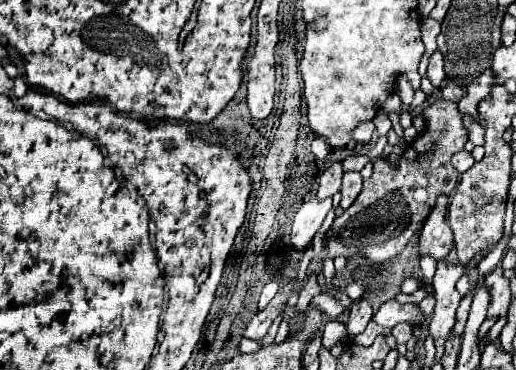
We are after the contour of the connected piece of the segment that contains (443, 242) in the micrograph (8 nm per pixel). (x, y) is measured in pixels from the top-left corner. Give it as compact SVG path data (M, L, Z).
M438 196L436 208L432 208L432 212L426 218L424 228L420 232L420 240L418 240L420 256L430 254L432 258L440 260L452 250L454 238L452 238L452 230L448 228L448 222L446 222L446 210L448 210L448 198Z

